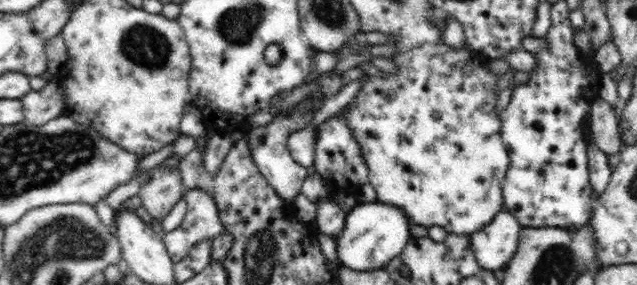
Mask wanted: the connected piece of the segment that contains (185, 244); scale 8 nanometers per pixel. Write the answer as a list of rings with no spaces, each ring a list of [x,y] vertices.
[[[189,190],[185,194],[187,211],[177,228],[163,235],[169,257],[175,264],[183,261],[190,248],[205,239],[213,240],[225,231],[217,205],[203,190]]]

